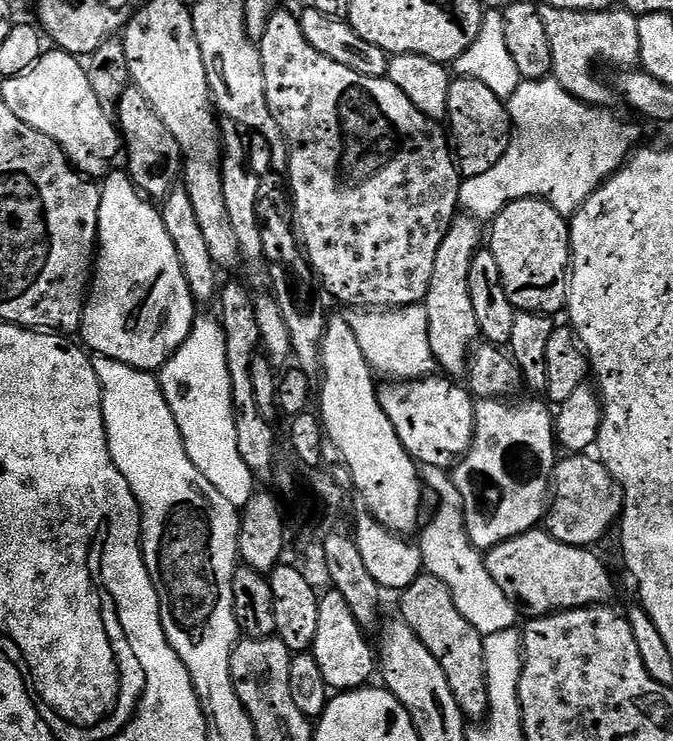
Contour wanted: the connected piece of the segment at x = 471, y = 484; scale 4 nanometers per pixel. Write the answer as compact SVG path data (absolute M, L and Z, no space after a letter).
M532 399L536 400L525 404L475 401L476 433L472 449L455 465L451 487L459 494L460 505L464 507L464 530L474 547L481 550L533 531L548 511L558 463L558 443L549 405L543 399Z

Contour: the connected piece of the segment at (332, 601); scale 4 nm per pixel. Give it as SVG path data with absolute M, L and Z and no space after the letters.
M328 590L320 596L318 606L318 634L314 634L310 654L318 662L318 670L322 670L322 678L326 678L329 689L333 693L352 692L356 688L363 688L369 683L372 671L377 671L378 656L368 645L365 629L346 606L346 598L334 590Z

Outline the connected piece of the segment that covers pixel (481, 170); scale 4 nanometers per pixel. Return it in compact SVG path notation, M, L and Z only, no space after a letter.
M463 78L453 79L450 86L450 106L446 124L450 129L452 158L464 178L484 174L498 163L506 154L514 129L508 105L501 96L494 94L494 90L488 89L487 86L482 86L482 82Z

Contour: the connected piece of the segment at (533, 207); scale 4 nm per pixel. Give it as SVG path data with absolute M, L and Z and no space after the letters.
M526 199L510 202L491 221L490 227L492 227L490 250L498 261L498 270L502 270L502 286L513 308L517 312L536 312L549 318L555 317L555 312L563 313L568 303L568 277L572 262L569 221L547 201Z

